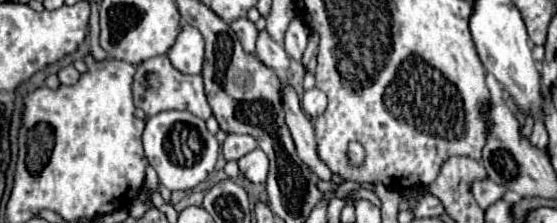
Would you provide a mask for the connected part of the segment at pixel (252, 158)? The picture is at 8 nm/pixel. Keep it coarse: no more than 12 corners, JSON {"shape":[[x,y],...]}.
{"shape":[[256,148],[238,160],[240,172],[254,184],[268,174],[268,158]]}

